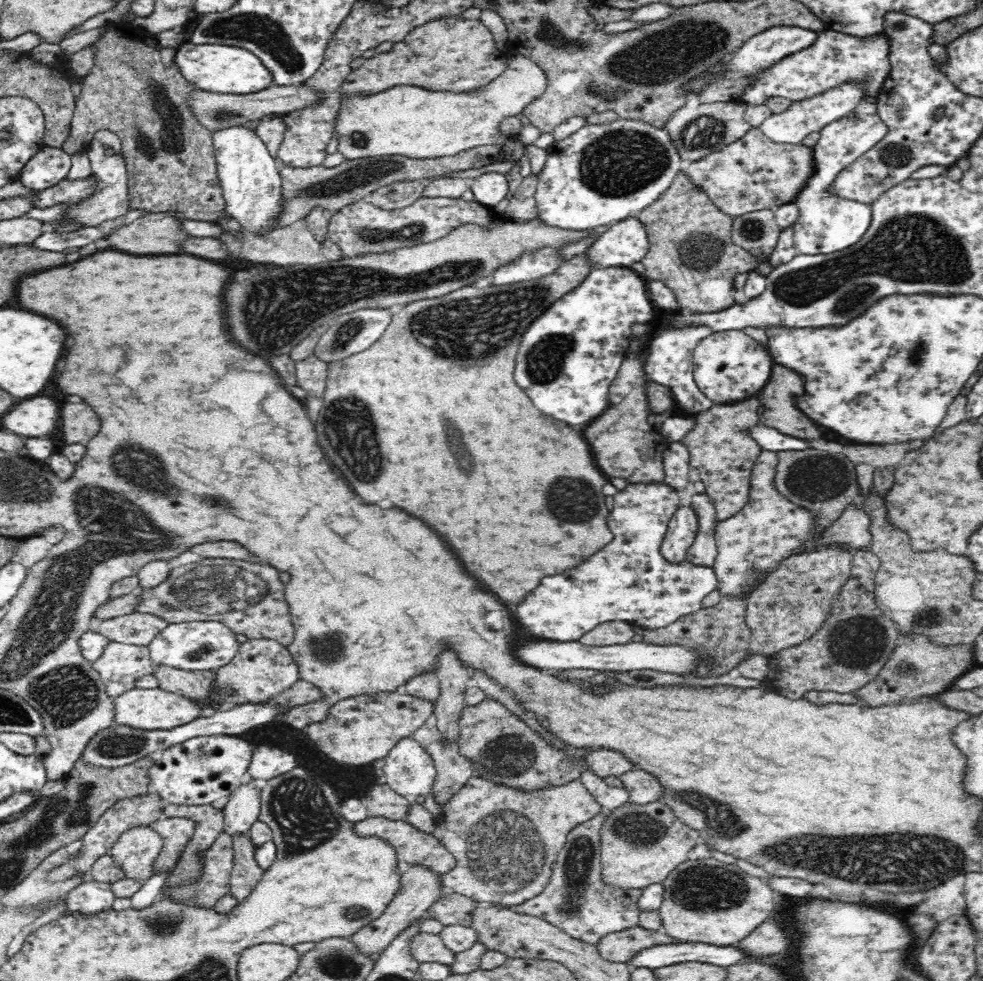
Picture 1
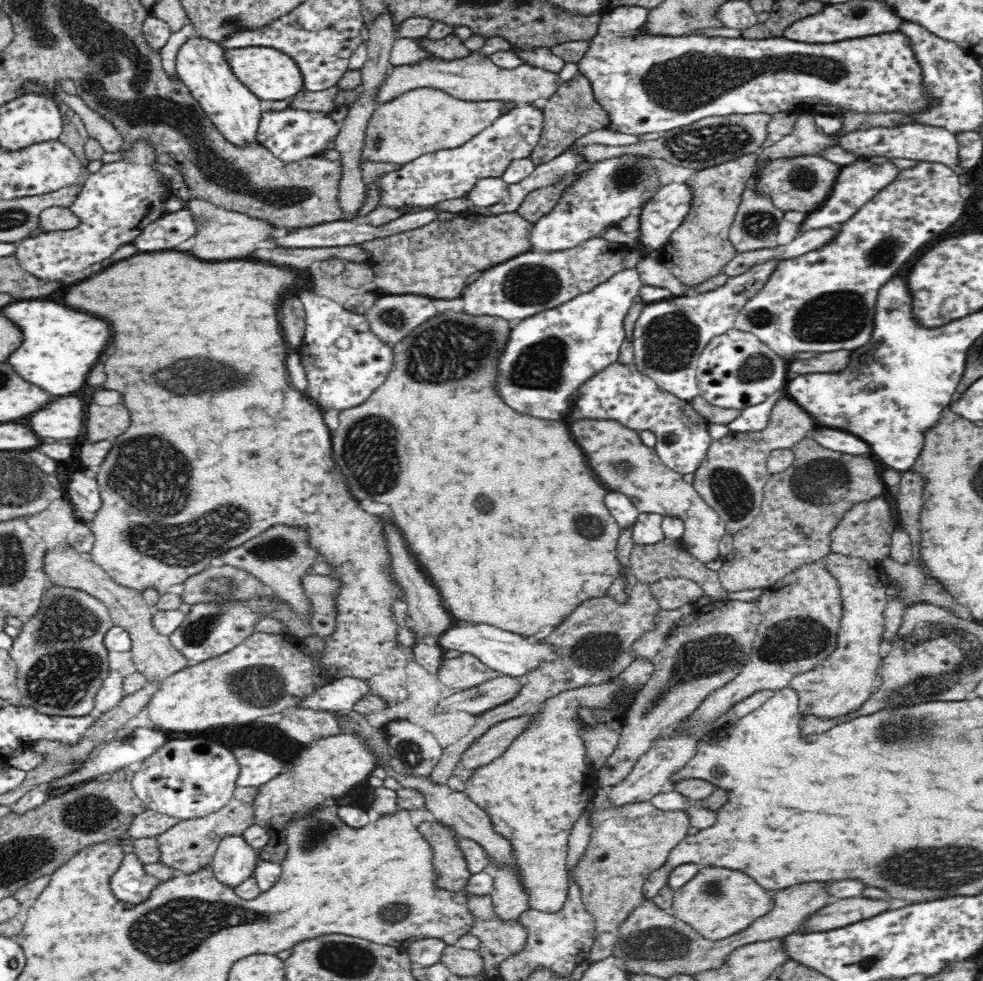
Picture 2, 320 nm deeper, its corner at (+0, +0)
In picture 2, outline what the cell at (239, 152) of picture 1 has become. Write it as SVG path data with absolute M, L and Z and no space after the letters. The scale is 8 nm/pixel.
M194 34L178 48L175 67L180 80L200 103L220 134L237 146L244 146L257 142L256 132L263 113L262 102L231 70L225 57L226 51L222 44Z

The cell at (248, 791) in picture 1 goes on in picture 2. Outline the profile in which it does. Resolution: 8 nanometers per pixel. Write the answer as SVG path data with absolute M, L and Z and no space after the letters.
M228 835L218 845L212 869L216 879L233 890L253 876L259 860L258 850L250 847L242 835Z

